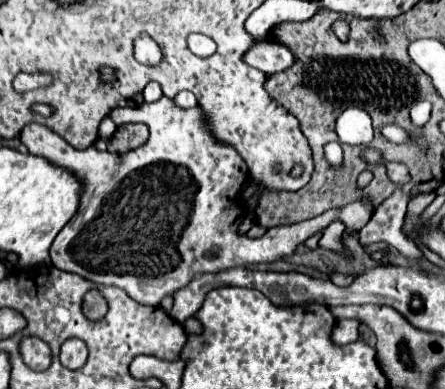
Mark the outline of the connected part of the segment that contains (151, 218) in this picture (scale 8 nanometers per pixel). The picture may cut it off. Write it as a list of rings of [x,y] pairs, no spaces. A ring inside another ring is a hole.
[[[164,95],[154,103],[116,108],[109,117],[100,123],[99,136],[112,136],[125,123],[141,122],[150,127],[150,139],[134,151],[112,155],[98,151],[94,145],[86,150],[74,149],[38,123],[26,125],[20,133],[20,141],[32,155],[52,159],[53,164],[72,169],[84,185],[84,189],[80,189],[80,209],[76,217],[64,225],[50,247],[52,265],[62,271],[76,273],[98,285],[120,287],[140,305],[158,307],[166,295],[182,289],[200,273],[272,263],[290,255],[298,243],[326,229],[334,219],[360,231],[362,246],[384,241],[396,247],[406,259],[418,259],[422,255],[402,233],[410,197],[400,189],[378,205],[376,211],[370,197],[364,197],[308,221],[272,227],[260,241],[252,241],[246,235],[238,237],[238,226],[246,211],[244,203],[238,201],[242,201],[242,185],[248,181],[248,167],[234,145],[214,137],[198,105],[182,109],[174,99]]]

